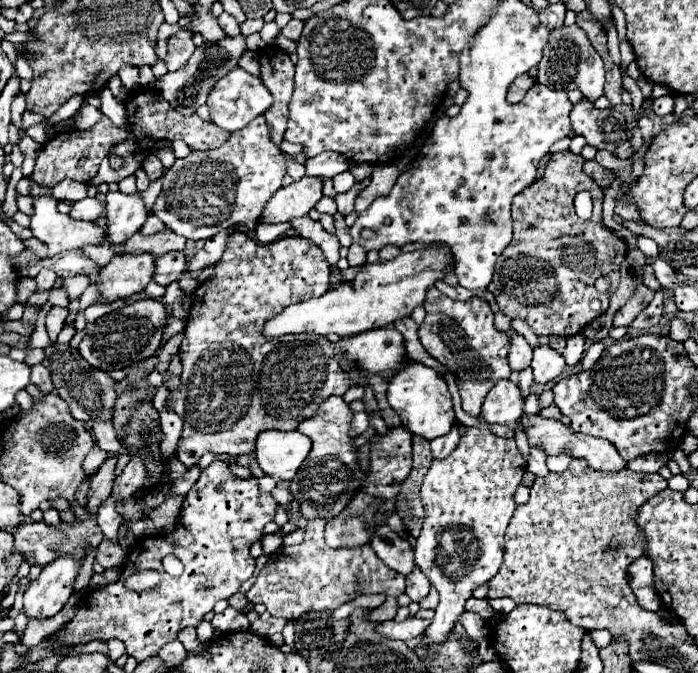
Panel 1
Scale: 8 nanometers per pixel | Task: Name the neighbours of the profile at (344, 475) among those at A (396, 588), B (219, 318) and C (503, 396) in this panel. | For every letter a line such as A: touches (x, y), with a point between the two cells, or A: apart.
A: touches (318, 519)
B: touches (318, 409)
C: apart

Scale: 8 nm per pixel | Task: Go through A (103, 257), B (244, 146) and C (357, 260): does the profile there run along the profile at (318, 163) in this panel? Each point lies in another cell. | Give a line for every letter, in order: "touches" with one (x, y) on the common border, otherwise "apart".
A: apart
B: apart
C: apart

